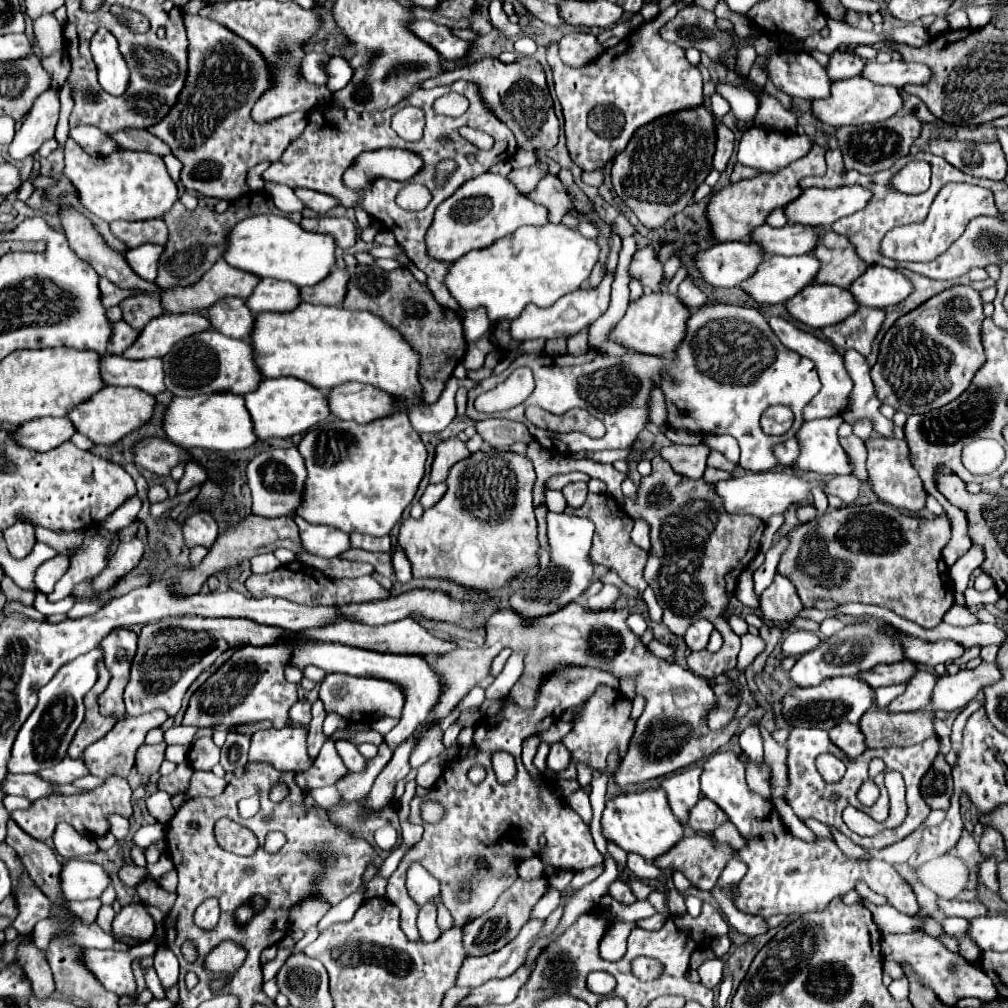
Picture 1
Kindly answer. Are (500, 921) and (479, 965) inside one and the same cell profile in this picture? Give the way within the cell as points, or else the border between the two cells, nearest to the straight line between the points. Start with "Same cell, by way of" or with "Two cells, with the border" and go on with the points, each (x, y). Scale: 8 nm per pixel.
Two cells, with the border (469, 957), (486, 956), (501, 950), (501, 948), (504, 948), (520, 934), (521, 928), (531, 919)

